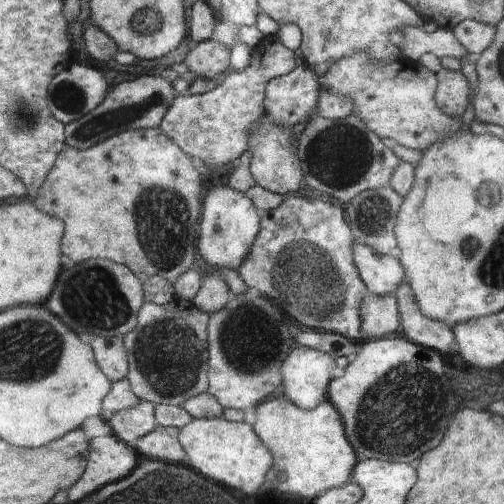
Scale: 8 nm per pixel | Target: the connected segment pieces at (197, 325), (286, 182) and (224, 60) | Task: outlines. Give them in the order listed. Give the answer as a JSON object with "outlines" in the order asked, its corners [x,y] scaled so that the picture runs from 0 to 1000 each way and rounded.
{"outlines":[[[[357,587],[329,605],[290,599],[274,651],[246,667],[258,708],[254,750],[274,790],[312,804],[363,806],[373,794],[415,778],[417,639],[419,623]]],[[[530,224],[520,226],[520,234],[496,254],[490,298],[500,302],[496,343],[520,373],[560,389],[567,383],[587,381],[595,373],[599,337],[595,337],[595,317],[591,317],[591,286],[587,286],[579,252],[548,250]]],[[[433,79],[399,83],[373,105],[361,107],[379,151],[429,155],[448,151],[460,135],[460,101]]]]}

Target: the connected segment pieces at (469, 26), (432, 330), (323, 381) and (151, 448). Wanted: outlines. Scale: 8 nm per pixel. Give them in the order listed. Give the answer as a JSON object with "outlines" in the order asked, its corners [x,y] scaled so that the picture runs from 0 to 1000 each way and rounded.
{"outlines":[[[[921,38],[895,60],[931,107],[946,113],[980,79],[982,54],[944,40]]],[[[808,558],[790,567],[790,577],[782,579],[782,585],[794,621],[794,655],[810,673],[845,690],[861,690],[879,704],[897,698],[905,704],[899,653],[891,643],[857,635],[835,619],[819,573]]],[[[595,687],[575,698],[560,722],[560,770],[556,782],[591,802],[595,810],[619,813],[639,802],[647,790],[647,770],[659,750],[655,734],[663,730],[659,706],[635,694],[615,694]]],[[[315,843],[306,857],[276,873],[272,895],[284,909],[302,909],[375,927],[379,909],[359,875],[361,851]]]]}

